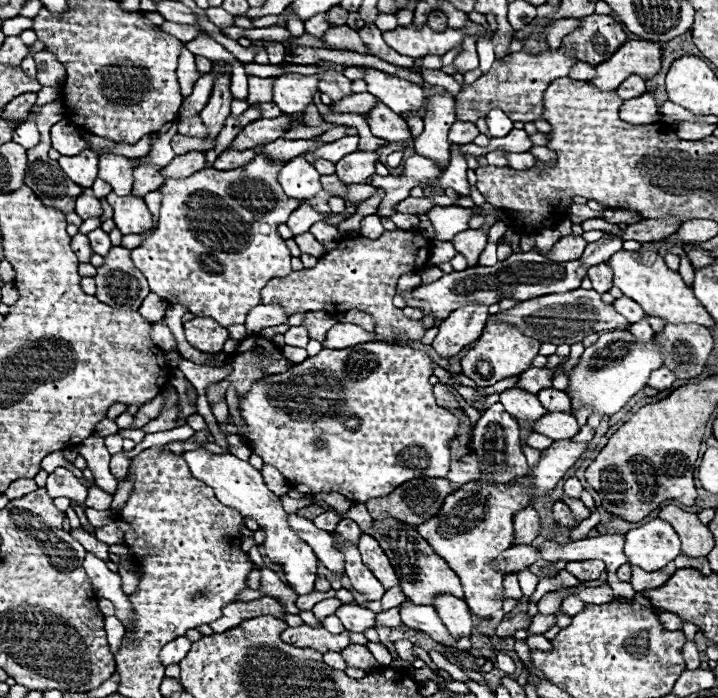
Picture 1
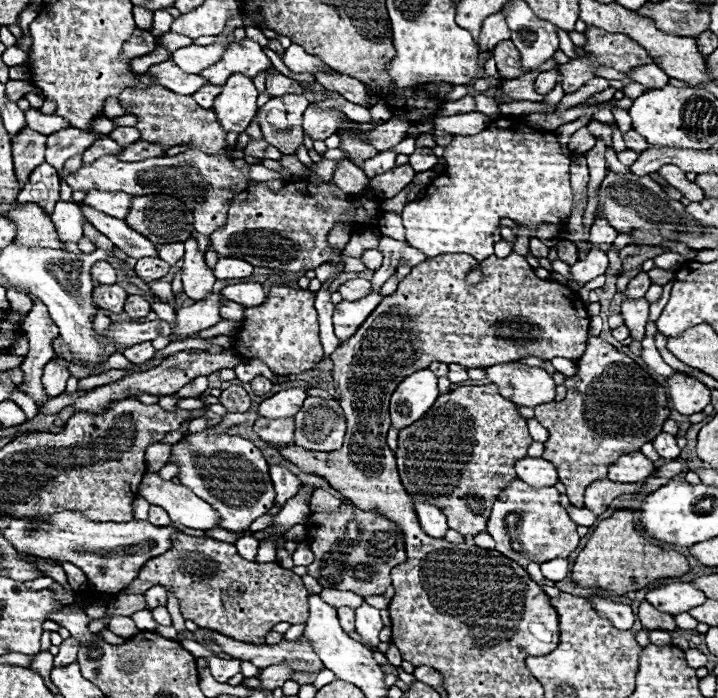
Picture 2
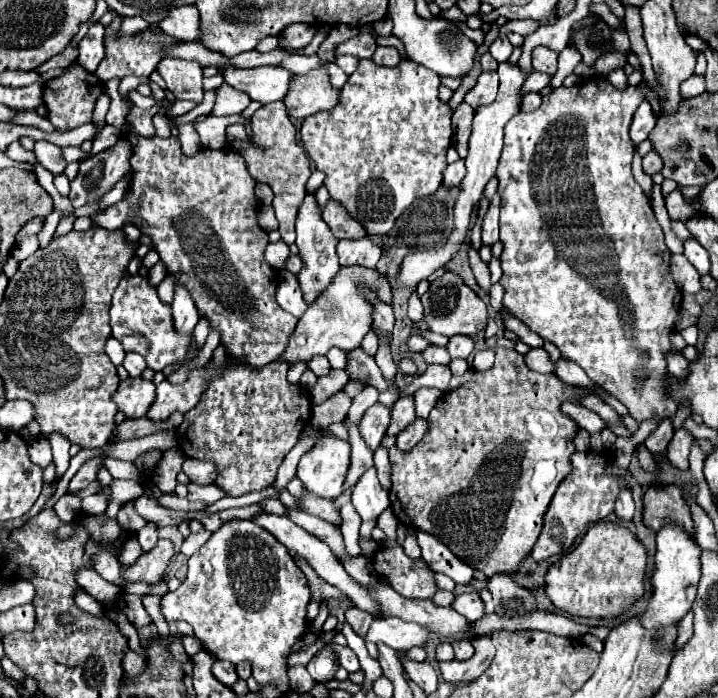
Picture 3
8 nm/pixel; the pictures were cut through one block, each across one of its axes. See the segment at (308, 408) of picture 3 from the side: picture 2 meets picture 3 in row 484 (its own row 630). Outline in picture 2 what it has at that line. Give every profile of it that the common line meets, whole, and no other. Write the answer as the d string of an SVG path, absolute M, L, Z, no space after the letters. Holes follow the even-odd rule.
M176 534L172 550L146 562L136 582L128 590L122 590L122 594L144 594L152 586L164 586L166 592L172 592L186 620L240 642L264 644L264 636L274 624L288 620L304 624L308 620L308 590L300 576L282 568L278 562L248 562L236 552L234 544L212 538Z

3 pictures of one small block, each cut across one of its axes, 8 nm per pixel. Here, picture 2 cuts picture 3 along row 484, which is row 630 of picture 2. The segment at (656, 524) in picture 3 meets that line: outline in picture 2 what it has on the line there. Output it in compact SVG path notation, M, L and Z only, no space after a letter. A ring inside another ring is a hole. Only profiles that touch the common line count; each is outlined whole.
M642 602L642 604L640 604L638 618L640 618L640 622L642 622L642 626L644 626L646 630L668 630L668 632L676 630L674 616L656 610L656 608L654 608L652 604L648 604L648 602Z

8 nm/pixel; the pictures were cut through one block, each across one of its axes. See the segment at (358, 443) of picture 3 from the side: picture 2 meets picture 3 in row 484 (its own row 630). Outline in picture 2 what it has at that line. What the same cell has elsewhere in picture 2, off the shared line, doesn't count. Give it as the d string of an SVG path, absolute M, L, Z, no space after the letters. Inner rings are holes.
M348 606L338 608L338 620L340 620L340 626L342 626L346 632L354 632L354 614L356 614L354 608L348 608Z

